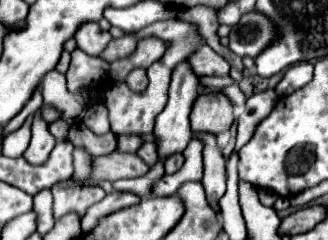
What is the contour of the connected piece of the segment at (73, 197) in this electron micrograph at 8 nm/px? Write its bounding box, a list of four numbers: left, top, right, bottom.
[52,178,106,218]

